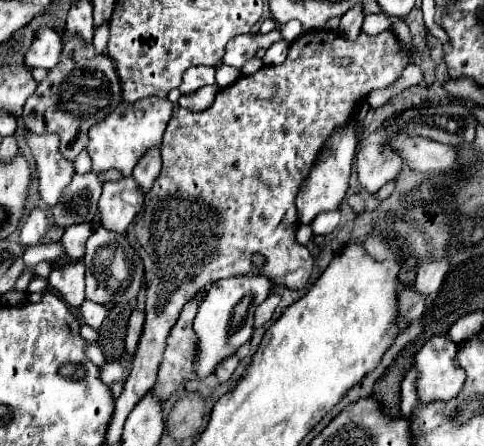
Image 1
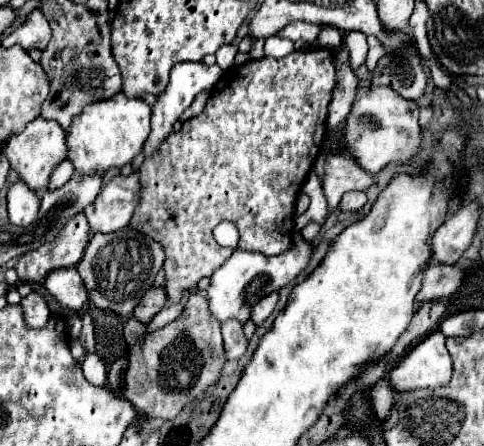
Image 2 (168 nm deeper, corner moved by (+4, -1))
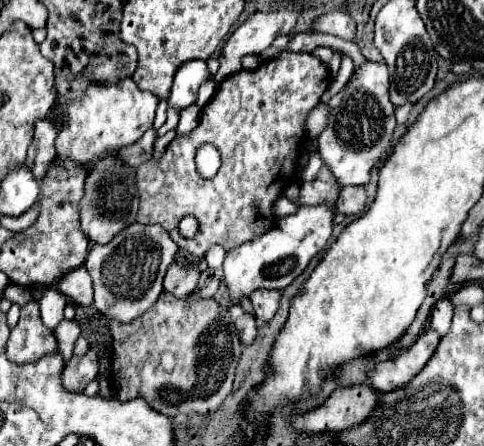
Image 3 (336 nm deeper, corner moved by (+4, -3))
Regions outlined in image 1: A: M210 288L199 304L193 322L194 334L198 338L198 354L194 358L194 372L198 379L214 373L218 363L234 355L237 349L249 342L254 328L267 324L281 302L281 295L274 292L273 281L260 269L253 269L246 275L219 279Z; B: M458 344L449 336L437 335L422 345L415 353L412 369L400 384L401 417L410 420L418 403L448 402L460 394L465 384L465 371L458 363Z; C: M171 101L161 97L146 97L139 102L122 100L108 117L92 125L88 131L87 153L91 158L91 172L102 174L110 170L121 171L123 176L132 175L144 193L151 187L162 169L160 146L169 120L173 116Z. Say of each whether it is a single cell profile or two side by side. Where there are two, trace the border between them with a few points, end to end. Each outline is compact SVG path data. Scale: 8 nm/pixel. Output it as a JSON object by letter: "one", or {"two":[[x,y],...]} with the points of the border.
{"A":{"two":[[273,292],[255,308],[253,314],[254,327]]},"B":{"two":[[413,367],[415,372],[414,386],[417,398],[420,401]]},"C":{"two":[[159,147],[150,149],[136,163],[132,169],[132,174]]}}

